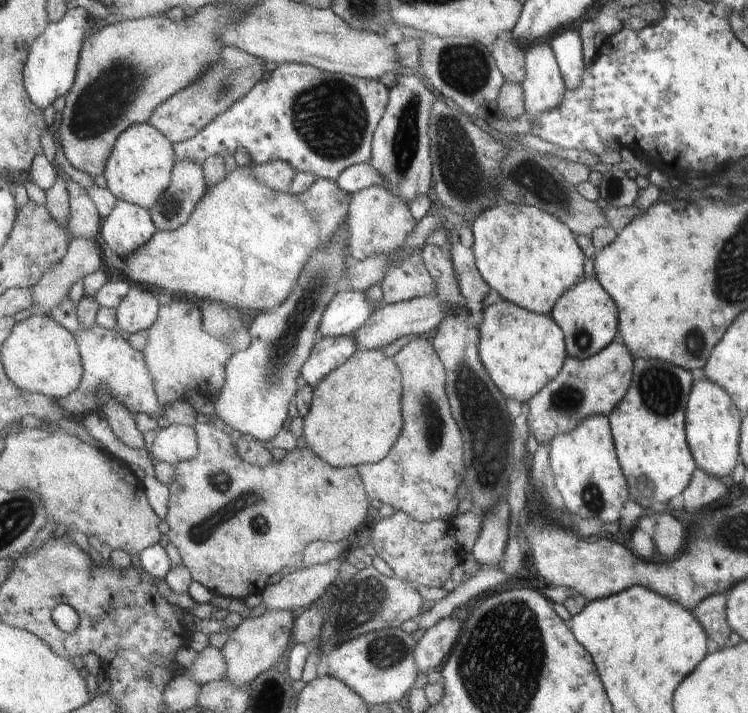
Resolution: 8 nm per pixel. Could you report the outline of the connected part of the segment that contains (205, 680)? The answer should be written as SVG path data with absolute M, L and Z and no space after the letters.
M210 645L199 653L193 666L190 666L186 673L189 671L190 676L205 687L210 682L229 678L228 669L228 660L223 648Z

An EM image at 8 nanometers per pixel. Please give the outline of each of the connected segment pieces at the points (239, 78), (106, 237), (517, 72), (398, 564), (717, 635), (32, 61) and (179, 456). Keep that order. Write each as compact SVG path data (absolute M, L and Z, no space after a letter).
M236 46L224 48L224 60L216 64L208 72L208 76L204 76L204 80L200 80L198 84L192 84L190 88L186 88L184 92L180 92L179 95L156 108L151 123L156 125L156 128L159 128L175 145L192 140L222 114L226 114L238 100L250 94L252 89L269 75L267 63L266 60L242 48Z
M118 199L116 210L104 220L100 239L124 261L129 261L130 256L150 243L158 231L151 211Z
M501 36L494 43L492 56L505 82L523 86L527 78L526 52L523 48L518 48L508 37Z
M398 511L391 517L381 519L371 531L371 541L377 554L396 572L396 576L427 588L446 586L446 582L452 580L454 568L464 564L468 553L460 544L456 526L449 520L433 520L422 524L415 516Z
M714 594L697 604L692 610L692 616L700 622L713 649L720 650L728 646L730 638L729 622L726 622L726 594Z
M77 6L69 9L64 20L51 22L47 31L36 40L26 63L24 74L28 92L40 108L50 108L58 98L62 98L74 90L84 44L88 42L90 36L106 27L107 24L102 20L91 21L88 12L83 7Z
M174 423L169 427L158 429L150 449L157 465L176 464L196 458L200 452L199 434L196 425Z

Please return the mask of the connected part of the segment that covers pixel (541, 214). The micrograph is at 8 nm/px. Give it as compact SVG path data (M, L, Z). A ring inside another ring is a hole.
M499 203L488 208L472 223L479 272L504 301L520 305L533 313L548 316L560 296L584 278L584 254L576 238L556 216L527 204Z

